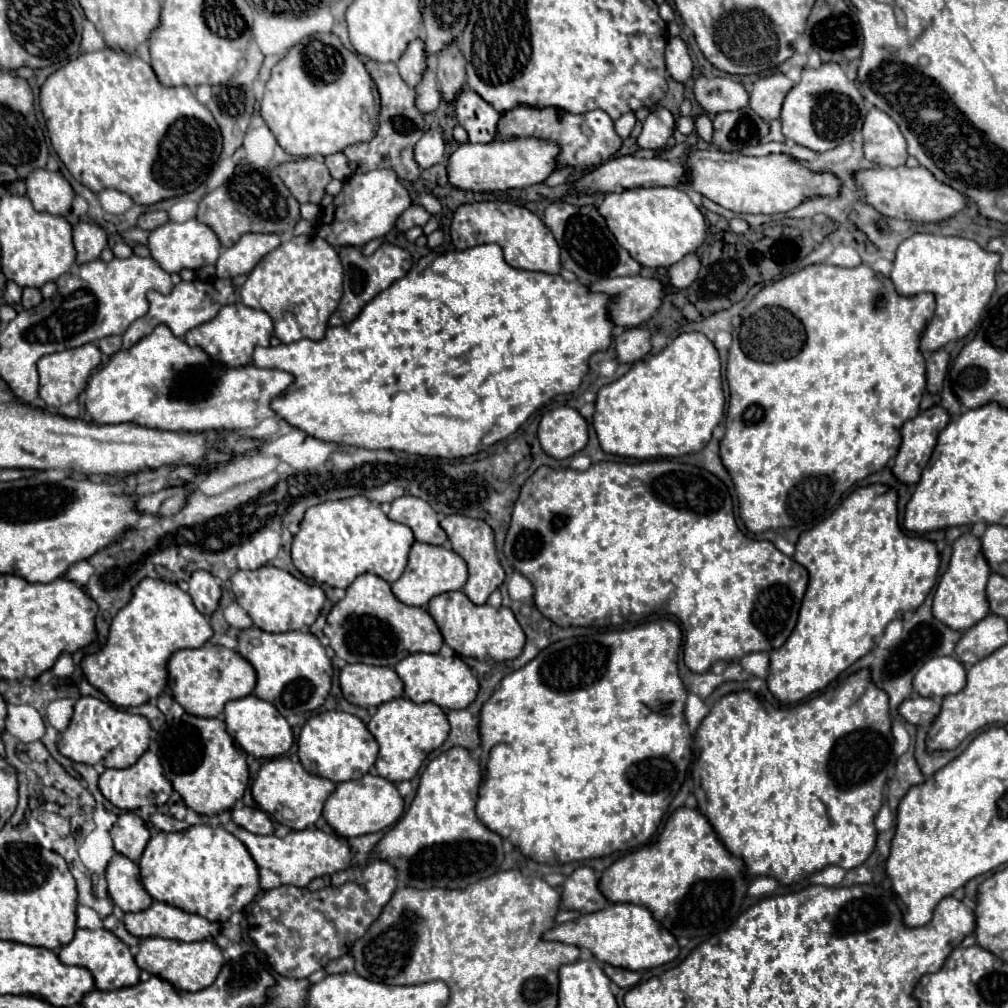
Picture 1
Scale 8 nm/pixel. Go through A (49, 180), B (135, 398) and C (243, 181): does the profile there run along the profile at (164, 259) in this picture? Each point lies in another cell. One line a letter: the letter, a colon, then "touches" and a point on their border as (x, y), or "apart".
A: apart
B: apart
C: touches (211, 229)

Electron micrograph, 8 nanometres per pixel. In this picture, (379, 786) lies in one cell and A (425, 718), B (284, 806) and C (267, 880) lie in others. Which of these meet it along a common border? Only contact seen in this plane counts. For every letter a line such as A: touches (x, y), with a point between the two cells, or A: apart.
A: touches (384, 778)
B: touches (326, 799)
C: touches (339, 835)

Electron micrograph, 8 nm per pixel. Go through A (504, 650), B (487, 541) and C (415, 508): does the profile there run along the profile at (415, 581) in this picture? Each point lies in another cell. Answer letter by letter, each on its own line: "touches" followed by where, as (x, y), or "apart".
A: touches (442, 593)
B: touches (465, 563)
C: touches (430, 543)

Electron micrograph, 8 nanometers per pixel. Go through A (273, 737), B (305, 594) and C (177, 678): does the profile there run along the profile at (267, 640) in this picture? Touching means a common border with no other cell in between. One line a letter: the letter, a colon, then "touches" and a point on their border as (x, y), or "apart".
A: touches (270, 703)
B: touches (278, 632)
C: touches (251, 665)

